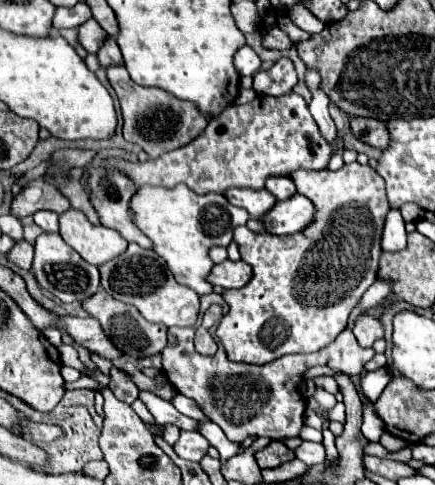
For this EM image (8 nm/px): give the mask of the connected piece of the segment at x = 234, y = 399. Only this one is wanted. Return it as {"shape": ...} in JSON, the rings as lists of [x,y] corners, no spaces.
{"shape":[[[195,326],[167,328],[167,346],[163,348],[163,374],[177,388],[179,394],[195,400],[205,416],[215,422],[225,436],[241,444],[245,438],[267,436],[273,440],[297,438],[303,428],[305,398],[299,392],[301,374],[313,366],[327,366],[333,372],[345,372],[349,376],[359,374],[363,366],[375,356],[373,348],[361,348],[347,328],[329,346],[311,354],[289,354],[273,364],[235,364],[225,358],[225,349],[216,338],[218,350],[213,356],[201,356],[193,346]]]}

